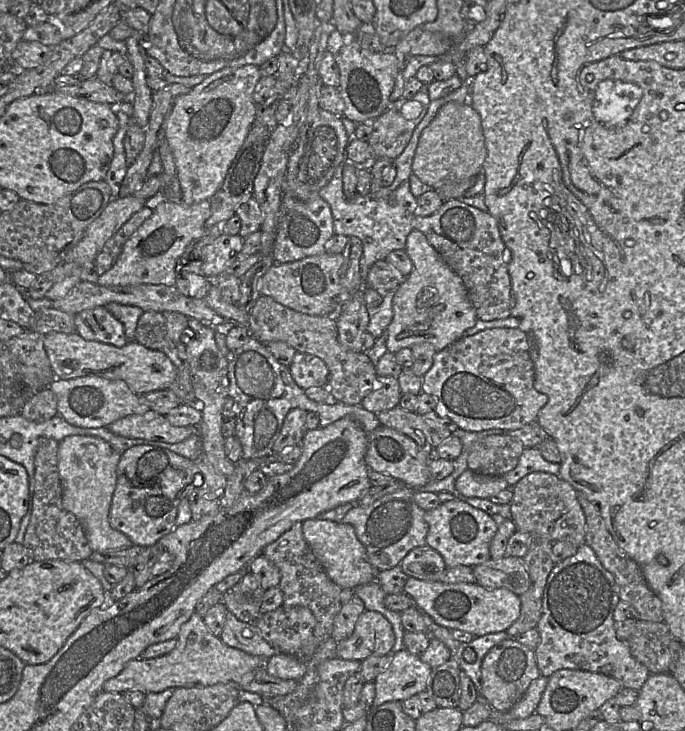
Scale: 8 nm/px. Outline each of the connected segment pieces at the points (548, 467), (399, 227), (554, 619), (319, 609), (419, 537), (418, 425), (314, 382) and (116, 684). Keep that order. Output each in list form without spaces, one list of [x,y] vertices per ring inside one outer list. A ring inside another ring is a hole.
[[[524,447],[514,469],[503,475],[510,487],[513,487],[524,476],[537,471],[558,475],[560,463],[550,462],[543,458],[537,447]]]
[[[470,80],[462,86],[439,99],[432,100],[422,120],[415,127],[412,136],[402,153],[394,160],[396,177],[390,186],[383,186],[376,192],[366,195],[356,194],[348,199],[343,192],[342,172],[343,162],[336,168],[332,179],[320,189],[319,196],[325,200],[331,209],[333,230],[336,235],[359,238],[363,245],[360,259],[360,272],[363,279],[363,290],[370,267],[378,260],[385,260],[387,255],[398,249],[404,249],[409,233],[414,229],[414,211],[417,207],[417,198],[411,193],[409,178],[412,173],[412,162],[418,145],[419,137],[425,127],[432,121],[438,110],[448,102],[470,104]]]
[[[584,543],[577,552],[554,565],[543,593],[537,625],[540,642],[535,658],[542,676],[561,669],[601,673],[620,682],[622,688],[639,691],[650,676],[649,670],[631,654],[629,644],[616,636],[614,610],[620,601],[618,586],[591,547]]]
[[[296,522],[288,531],[262,550],[281,575],[279,588],[283,593],[282,607],[303,606],[308,608],[316,619],[314,635],[318,638],[318,648],[332,635],[334,618],[354,595],[353,589],[342,588],[334,583],[312,552],[303,536],[303,522]]]
[[[402,488],[387,494],[368,506],[354,504],[341,522],[354,527],[357,538],[364,545],[369,563],[378,571],[399,565],[413,548],[426,545],[428,524],[424,519],[425,510],[413,499],[417,489]]]
[[[399,405],[391,410],[375,413],[381,425],[394,429],[410,438],[422,448],[426,455],[434,457],[434,447],[431,445],[432,429],[423,416],[408,411]]]
[[[297,351],[289,369],[294,381],[303,390],[310,387],[328,387],[329,369],[317,356]]]
[[[195,611],[181,626],[177,645],[171,652],[155,658],[131,660],[117,676],[104,683],[103,691],[124,693],[127,690],[140,690],[155,693],[168,688],[205,687],[218,683],[239,685],[247,673],[261,667],[266,669],[267,660],[227,646],[220,637],[209,631],[204,618]]]

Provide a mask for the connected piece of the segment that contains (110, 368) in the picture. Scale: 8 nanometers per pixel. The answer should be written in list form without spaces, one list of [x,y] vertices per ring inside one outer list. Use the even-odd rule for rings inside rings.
[[[49,332],[44,335],[44,349],[56,379],[70,380],[84,376],[99,376],[110,380],[123,380],[138,395],[169,389],[177,377],[177,368],[161,351],[146,348],[136,341],[123,347],[88,341],[77,332]]]

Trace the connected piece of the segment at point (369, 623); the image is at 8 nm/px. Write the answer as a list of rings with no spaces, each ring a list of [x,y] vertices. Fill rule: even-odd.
[[[365,610],[350,637],[337,643],[336,657],[362,661],[392,653],[395,635],[390,622],[379,612]]]

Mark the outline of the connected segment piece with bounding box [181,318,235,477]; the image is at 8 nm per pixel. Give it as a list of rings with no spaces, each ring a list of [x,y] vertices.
[[[188,318],[188,328],[183,331],[181,340],[186,345],[191,379],[197,398],[196,403],[191,406],[196,407],[202,413],[202,421],[198,426],[198,433],[202,441],[203,451],[216,472],[229,477],[234,472],[235,464],[225,454],[225,438],[222,435],[223,407],[227,397],[229,397],[229,360],[217,347],[214,334],[215,331],[210,325],[203,324],[195,318]]]

